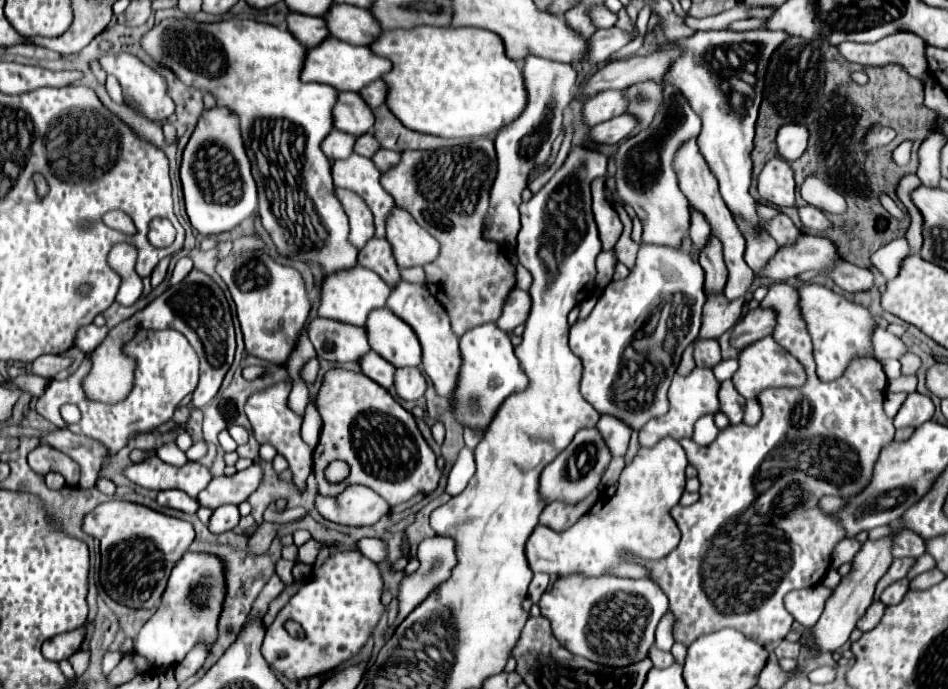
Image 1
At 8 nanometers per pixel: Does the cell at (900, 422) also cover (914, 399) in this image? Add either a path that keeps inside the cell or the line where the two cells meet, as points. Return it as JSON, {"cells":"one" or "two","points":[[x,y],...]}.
{"cells":"one","points":[[911,410]]}

